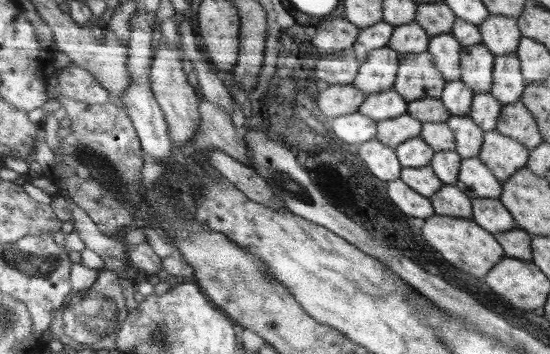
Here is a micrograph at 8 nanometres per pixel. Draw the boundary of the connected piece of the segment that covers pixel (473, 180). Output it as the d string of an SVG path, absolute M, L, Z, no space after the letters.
M479 156L463 158L455 186L470 200L477 198L500 199L502 185Z

